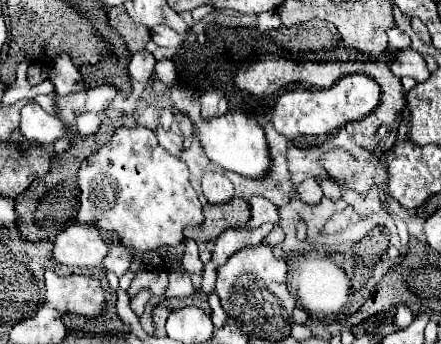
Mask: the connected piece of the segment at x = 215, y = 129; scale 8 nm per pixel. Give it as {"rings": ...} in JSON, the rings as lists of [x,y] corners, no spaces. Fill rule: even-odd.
{"rings":[[[175,83],[171,87],[171,101],[173,107],[177,107],[179,111],[183,111],[195,129],[195,135],[205,151],[205,155],[215,161],[219,167],[227,169],[227,171],[235,171],[243,177],[251,177],[251,179],[261,179],[267,175],[269,171],[269,151],[267,151],[267,141],[265,141],[265,133],[263,127],[249,115],[239,113],[239,111],[229,111],[225,115],[219,117],[211,117],[205,119],[201,117],[201,103],[199,103],[199,95],[179,83]]]}

